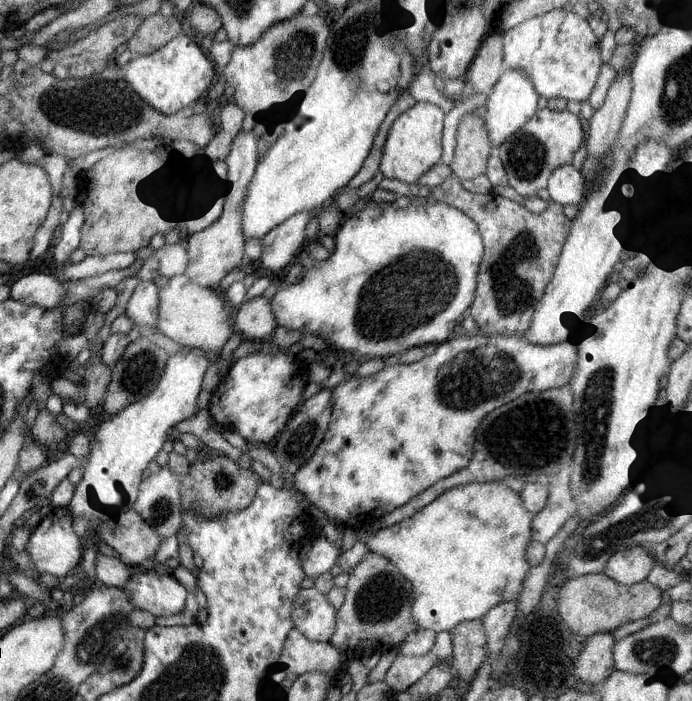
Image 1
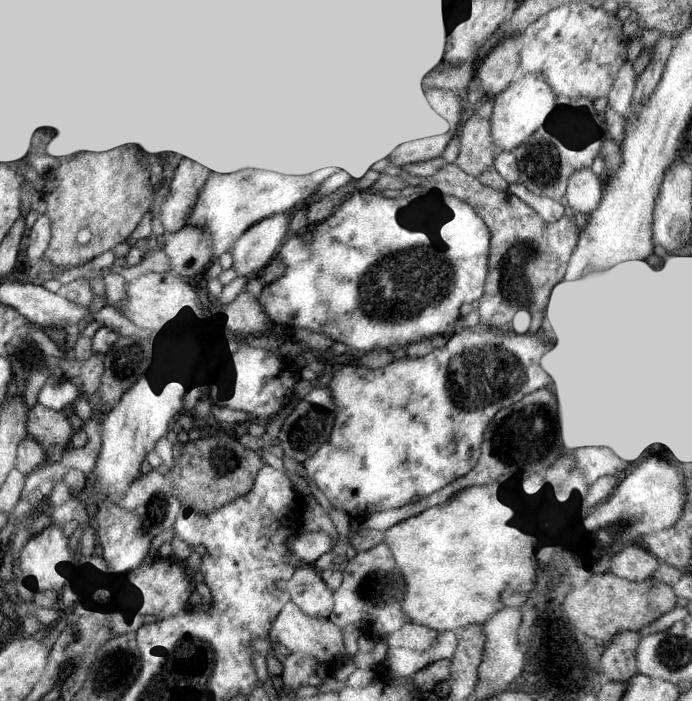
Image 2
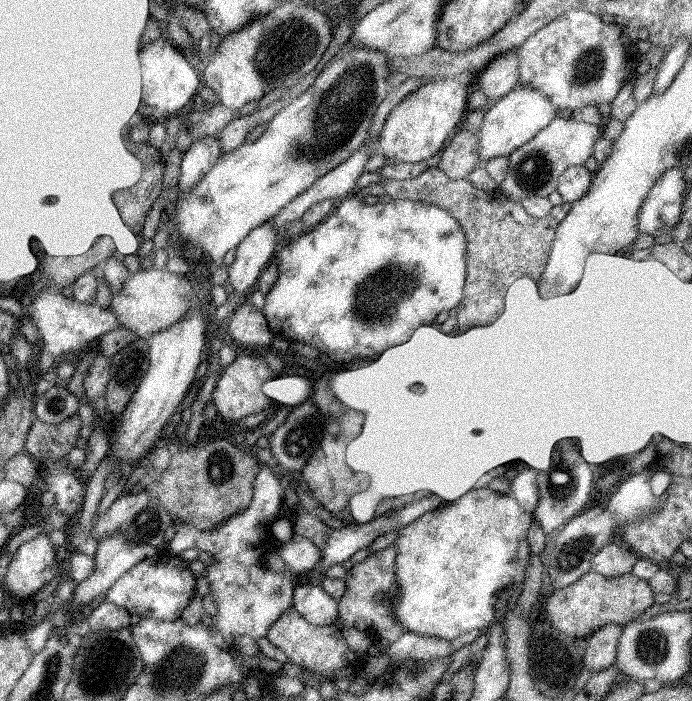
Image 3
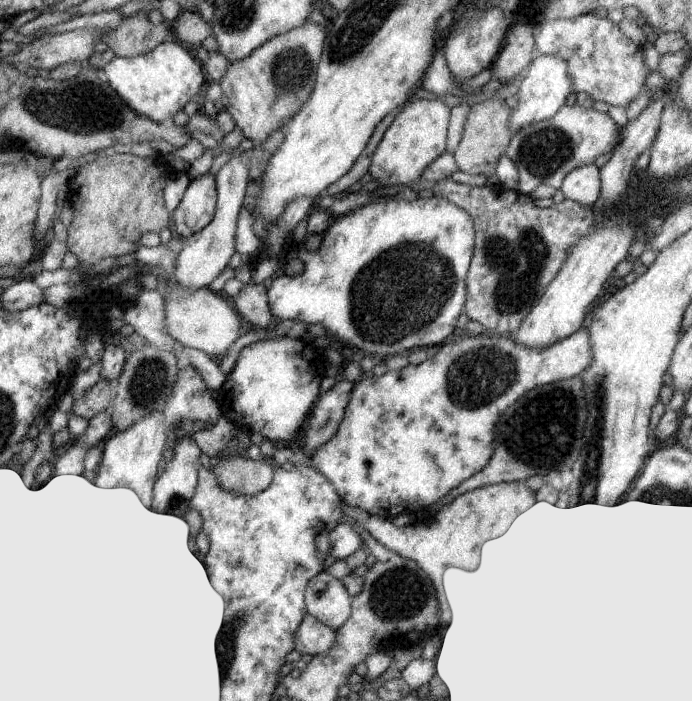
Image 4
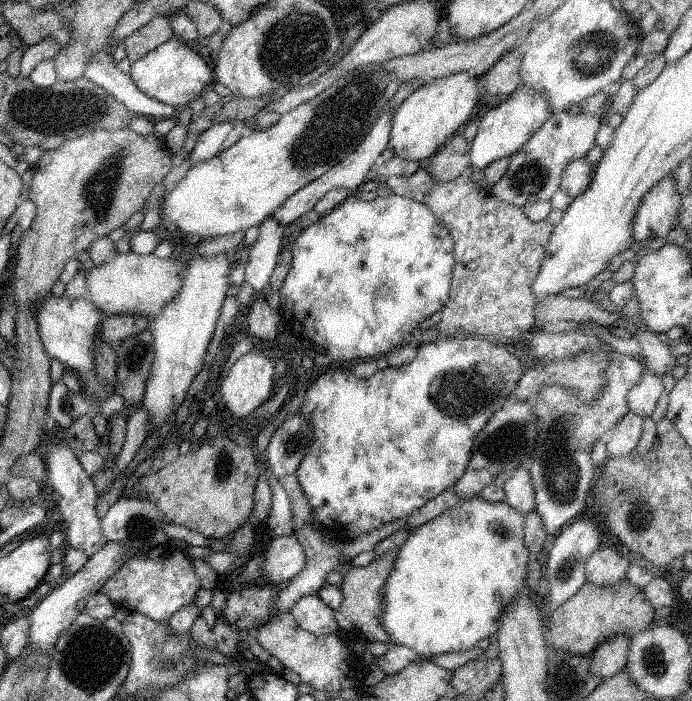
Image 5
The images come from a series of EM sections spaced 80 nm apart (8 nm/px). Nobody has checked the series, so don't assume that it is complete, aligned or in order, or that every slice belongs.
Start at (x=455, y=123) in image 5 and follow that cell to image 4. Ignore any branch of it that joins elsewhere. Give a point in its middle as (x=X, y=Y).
(x=417, y=138)

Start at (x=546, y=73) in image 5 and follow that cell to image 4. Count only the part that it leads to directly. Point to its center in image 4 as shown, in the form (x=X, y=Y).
(x=603, y=62)

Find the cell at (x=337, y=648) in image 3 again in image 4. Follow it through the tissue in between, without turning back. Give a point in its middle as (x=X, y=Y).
(x=313, y=638)

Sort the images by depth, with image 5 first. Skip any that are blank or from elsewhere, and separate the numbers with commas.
5, 3, 2, 1, 4

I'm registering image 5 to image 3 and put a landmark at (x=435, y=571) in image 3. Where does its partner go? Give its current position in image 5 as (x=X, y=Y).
(x=438, y=582)

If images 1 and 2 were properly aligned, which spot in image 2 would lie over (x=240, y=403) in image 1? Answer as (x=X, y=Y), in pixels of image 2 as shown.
(x=243, y=390)

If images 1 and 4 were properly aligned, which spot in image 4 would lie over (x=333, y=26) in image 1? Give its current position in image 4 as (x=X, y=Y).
(x=332, y=27)

